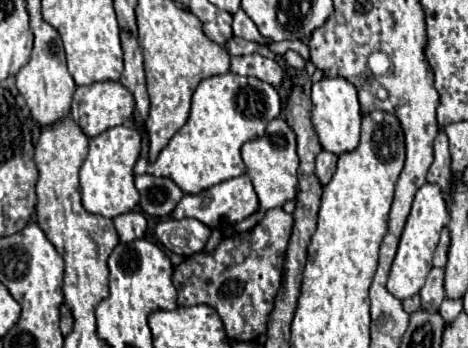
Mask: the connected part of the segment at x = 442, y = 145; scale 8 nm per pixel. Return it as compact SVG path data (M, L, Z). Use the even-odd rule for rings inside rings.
M440 129L436 141L434 141L434 163L428 169L428 183L436 183L442 187L442 191L448 191L448 179L452 175L450 171L452 159L450 159L450 149L448 149L448 137Z

